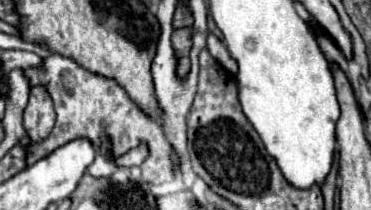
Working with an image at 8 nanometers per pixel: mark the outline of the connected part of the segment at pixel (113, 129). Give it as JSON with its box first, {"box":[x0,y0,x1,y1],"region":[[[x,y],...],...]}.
{"box":[25,53,175,185],"region":[[[53,53],[45,59],[45,65],[39,69],[25,69],[27,77],[31,79],[31,85],[43,85],[49,95],[53,97],[55,111],[57,111],[57,123],[51,131],[51,135],[41,145],[29,145],[27,149],[27,165],[33,165],[51,149],[57,149],[59,145],[65,145],[67,141],[73,141],[75,137],[87,137],[95,147],[101,143],[101,135],[109,135],[113,143],[113,155],[125,153],[127,149],[139,145],[139,141],[147,141],[149,145],[149,157],[141,165],[143,181],[159,185],[167,179],[171,181],[175,177],[175,163],[173,163],[173,147],[163,135],[163,127],[149,117],[145,111],[141,111],[127,95],[127,91],[115,81],[101,77],[97,73],[91,73],[77,65],[73,59],[63,57],[59,53]]]}

